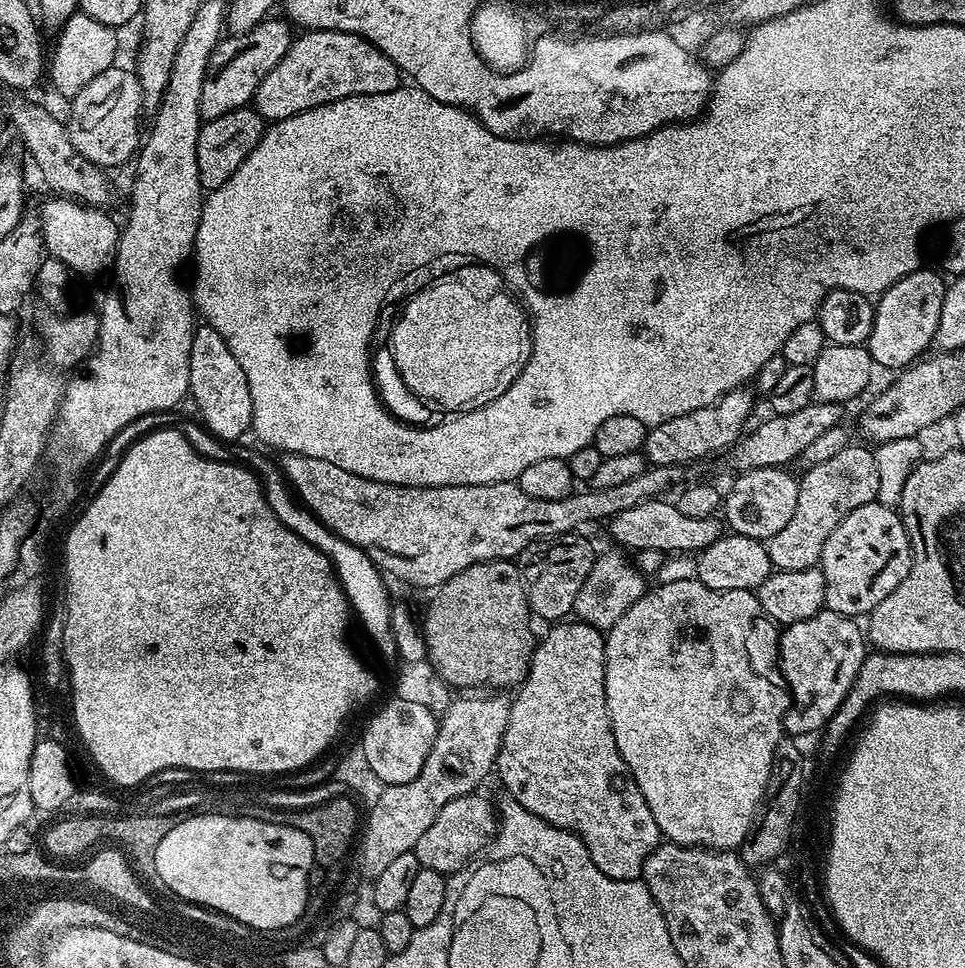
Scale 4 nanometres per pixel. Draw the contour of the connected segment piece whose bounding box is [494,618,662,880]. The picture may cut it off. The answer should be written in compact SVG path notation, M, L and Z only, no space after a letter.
M579 618L573 619L571 622L560 622L549 628L552 629L545 634L544 640L542 636L536 649L533 650L532 661L528 667L528 677L523 684L519 685L518 691L515 693L517 696L514 696L512 700L506 734L502 738L502 746L496 759L495 775L497 777L500 775L500 780L504 783L505 790L508 791L505 793L522 806L526 806L526 810L530 810L530 814L538 814L538 818L550 822L550 826L574 833L584 843L594 866L598 866L598 870L602 870L602 874L615 880L637 879L644 871L646 858L650 858L650 854L661 844L662 837L658 830L658 822L654 822L654 814L650 814L650 806L646 806L646 798L642 798L642 794L638 790L622 754L618 754L618 746L614 742L614 730L610 726L610 714L606 706L606 686L604 685L605 633L601 629L585 624Z

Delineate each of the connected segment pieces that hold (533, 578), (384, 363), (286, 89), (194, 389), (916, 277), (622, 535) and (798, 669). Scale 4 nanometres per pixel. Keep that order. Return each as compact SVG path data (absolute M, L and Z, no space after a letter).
M567 532L561 536L542 538L530 542L530 546L520 552L520 581L533 617L541 616L544 620L552 620L548 622L560 622L573 615L578 590L582 590L582 582L586 582L586 574L590 574L598 555L597 549L592 549L591 542L580 535L584 534Z
M373 314L370 330L364 339L364 373L368 379L368 388L372 388L372 401L380 408L380 412L385 412L388 420L393 420L399 428L434 434L440 428L456 424L456 420L474 418L476 412L485 412L492 404L508 395L508 391L515 387L515 382L518 382L520 377L512 376L512 380L508 380L508 389L496 392L496 396L492 396L492 400L484 400L484 404L475 404L472 408L444 408L444 404L436 404L436 400L420 396L420 392L416 392L416 388L412 388L412 384L404 380L404 372L400 372L400 363L396 360L396 348L392 348L392 336L396 336L396 326L380 322Z
M305 31L292 41L290 50L262 78L254 97L254 107L265 121L285 120L294 114L302 114L311 108L317 108L330 102L338 102L351 96L366 94L386 94L401 87L402 73L400 67L378 46L369 40L363 40L349 32Z
M200 327L192 333L188 396L196 403L205 426L218 439L236 440L239 436L249 435L252 426L250 386L246 382L246 374L242 374L242 366L238 366L238 358L230 354L230 346L226 346L218 330Z
M922 266L880 293L874 304L872 329L866 341L872 362L882 363L891 370L903 370L919 361L927 348L933 347L932 339L934 330L938 330L938 317L942 314L945 287L945 277L939 271L931 272L928 266Z
M657 498L647 500L630 510L622 510L622 514L607 521L606 528L612 535L613 545L621 549L641 548L644 552L668 552L664 554L699 554L708 548L722 535L719 519L707 516L706 518L686 518L677 510L675 503L667 499Z
M825 610L802 622L787 625L780 632L780 672L788 684L790 703L784 715L789 737L819 733L830 722L842 698L854 686L854 678L866 655L866 636L855 619Z

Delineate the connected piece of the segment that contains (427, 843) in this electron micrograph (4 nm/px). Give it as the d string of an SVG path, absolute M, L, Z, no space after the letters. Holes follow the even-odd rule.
M480 795L454 798L454 802L446 802L442 810L434 813L430 826L426 826L422 838L418 838L414 849L421 868L455 874L469 862L475 861L477 859L475 856L480 851L481 855L491 845L498 827L498 812L494 804ZM467 860L472 861L467 862Z

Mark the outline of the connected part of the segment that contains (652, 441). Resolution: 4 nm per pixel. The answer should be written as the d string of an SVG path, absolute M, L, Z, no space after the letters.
M747 387L730 390L710 406L690 410L690 414L678 414L670 422L651 425L644 439L645 461L652 466L691 465L691 460L700 460L703 456L712 456L715 452L731 449L745 431L744 423L752 412L753 393Z

